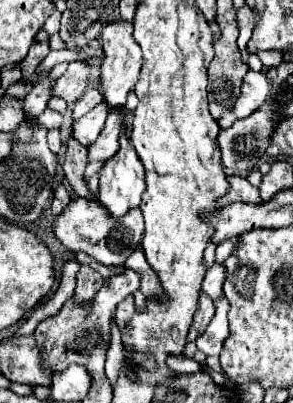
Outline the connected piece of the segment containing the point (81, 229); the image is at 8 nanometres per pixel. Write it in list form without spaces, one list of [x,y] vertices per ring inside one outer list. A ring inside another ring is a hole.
[[[74,199],[70,205],[54,219],[52,231],[58,237],[58,241],[68,247],[70,251],[82,251],[88,253],[92,259],[104,263],[104,265],[124,265],[124,261],[130,257],[132,247],[136,247],[142,241],[144,235],[144,221],[140,209],[128,211],[124,217],[114,219],[106,213],[106,209],[98,201],[88,199]]]

